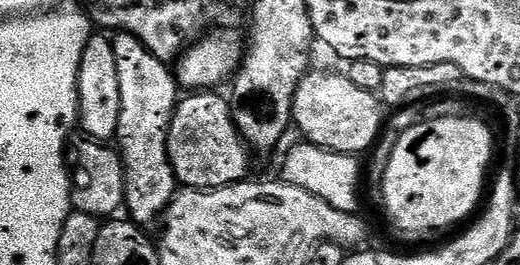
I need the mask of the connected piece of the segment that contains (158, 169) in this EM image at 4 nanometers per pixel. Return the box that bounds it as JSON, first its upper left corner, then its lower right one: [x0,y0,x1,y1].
[111,32,181,226]

